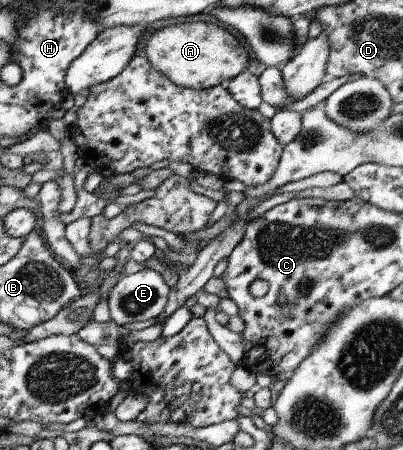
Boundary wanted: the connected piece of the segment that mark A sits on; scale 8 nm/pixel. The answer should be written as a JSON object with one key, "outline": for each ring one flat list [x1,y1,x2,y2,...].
{"outline":[[177,22,153,32,145,44,146,59,150,65,162,72,174,85,190,89,208,89,231,80,247,68,247,50,241,48,235,37,225,28,211,22]]}

